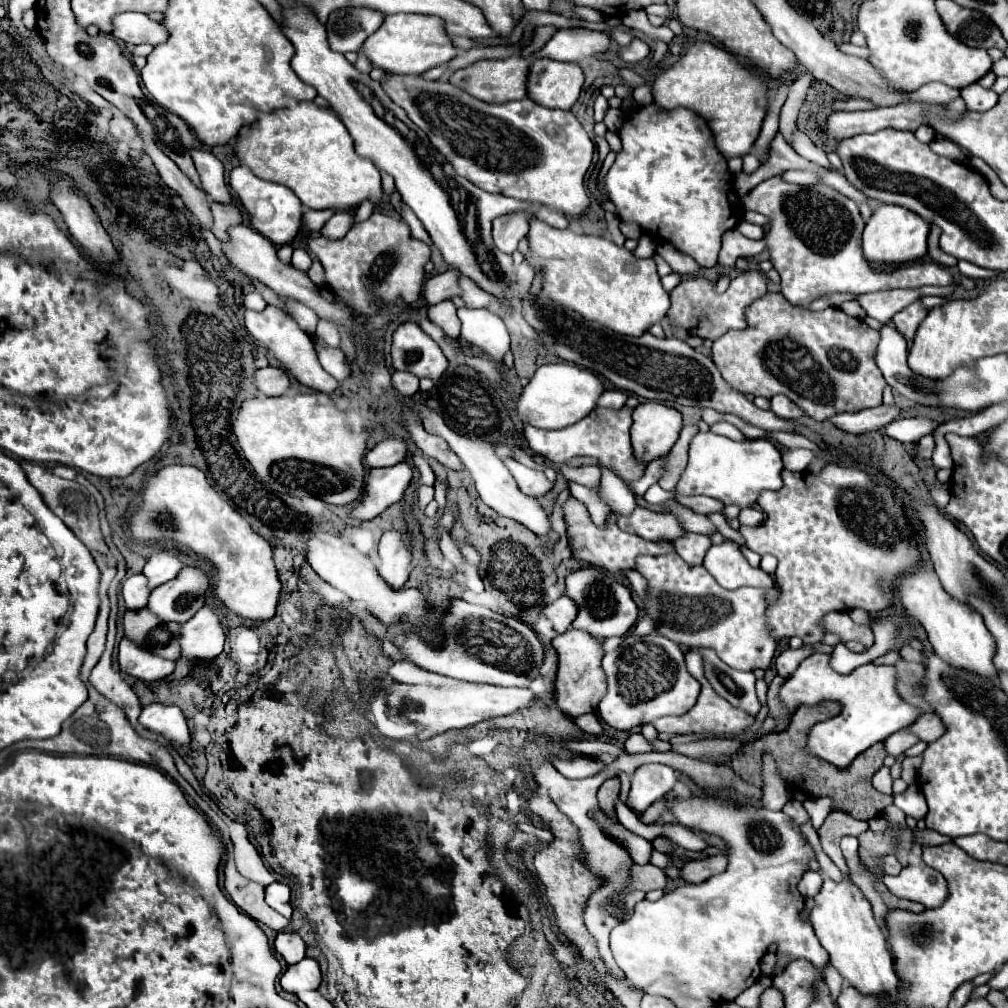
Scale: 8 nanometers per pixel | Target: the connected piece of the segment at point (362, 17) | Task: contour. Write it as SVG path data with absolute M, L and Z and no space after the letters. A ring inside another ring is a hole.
M342 7L336 9L326 23L330 47L338 53L360 51L364 41L376 33L384 21L384 13L376 9L362 7Z

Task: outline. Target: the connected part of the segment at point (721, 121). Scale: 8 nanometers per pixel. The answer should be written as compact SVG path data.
M696 41L686 55L670 69L662 71L652 85L654 103L658 107L686 107L702 115L714 133L716 147L726 159L742 157L752 151L768 111L766 93L768 87L762 75L742 65L736 55L730 55L730 51L708 41Z

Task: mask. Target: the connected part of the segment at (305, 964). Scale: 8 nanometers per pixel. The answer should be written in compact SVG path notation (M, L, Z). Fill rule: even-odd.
M304 957L302 961L288 965L286 973L280 979L280 985L288 993L300 993L306 989L318 989L320 985L320 967L316 959Z

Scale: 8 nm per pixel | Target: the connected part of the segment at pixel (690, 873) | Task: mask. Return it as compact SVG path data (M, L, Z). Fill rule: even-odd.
M714 855L702 861L688 861L682 869L682 879L686 883L702 883L716 873L722 873L728 865L726 855Z

